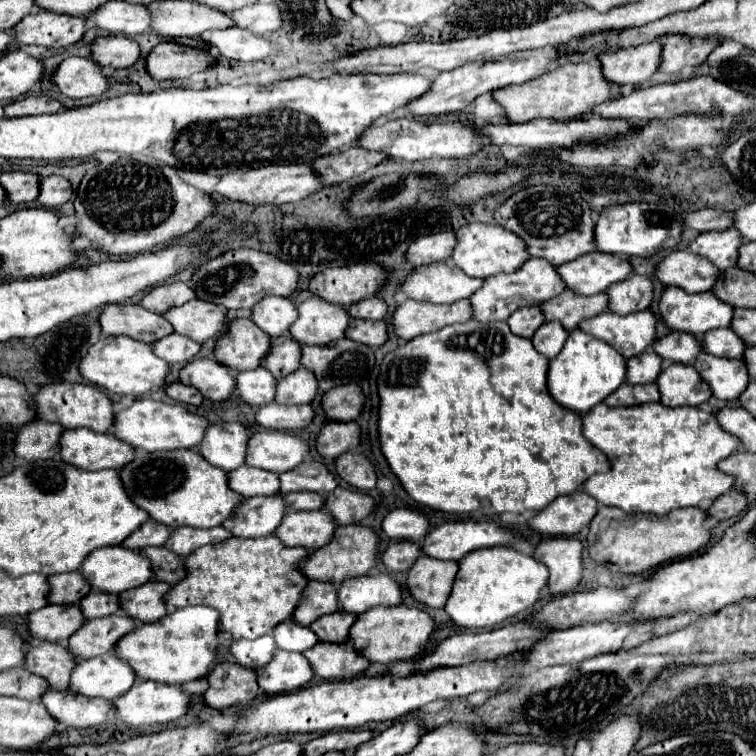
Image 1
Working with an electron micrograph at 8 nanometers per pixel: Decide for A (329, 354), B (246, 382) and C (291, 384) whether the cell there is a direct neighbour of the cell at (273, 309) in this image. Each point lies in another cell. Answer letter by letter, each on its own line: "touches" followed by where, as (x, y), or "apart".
A: apart
B: apart
C: apart

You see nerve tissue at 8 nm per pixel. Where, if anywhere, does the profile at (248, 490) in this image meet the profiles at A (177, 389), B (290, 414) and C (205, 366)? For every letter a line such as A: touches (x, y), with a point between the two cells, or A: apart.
A: apart
B: apart
C: apart

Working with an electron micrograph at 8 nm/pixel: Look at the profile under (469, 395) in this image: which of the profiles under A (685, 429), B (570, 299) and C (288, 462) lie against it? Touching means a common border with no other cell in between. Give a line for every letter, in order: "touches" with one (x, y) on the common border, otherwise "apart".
A: touches (598, 449)
B: apart
C: apart

